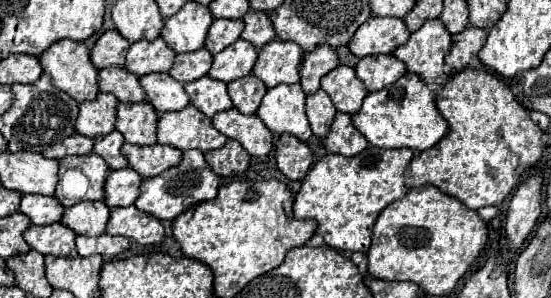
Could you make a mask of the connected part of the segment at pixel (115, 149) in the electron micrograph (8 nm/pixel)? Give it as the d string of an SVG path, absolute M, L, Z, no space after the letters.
M113 130L113 132L105 134L105 136L101 136L101 140L97 140L97 138L95 138L93 152L95 152L95 154L99 154L99 156L109 164L109 168L111 168L111 170L127 168L129 164L127 164L125 156L121 154L121 146L123 146L123 142L125 142L123 134L121 134L121 132L117 132L117 130Z

